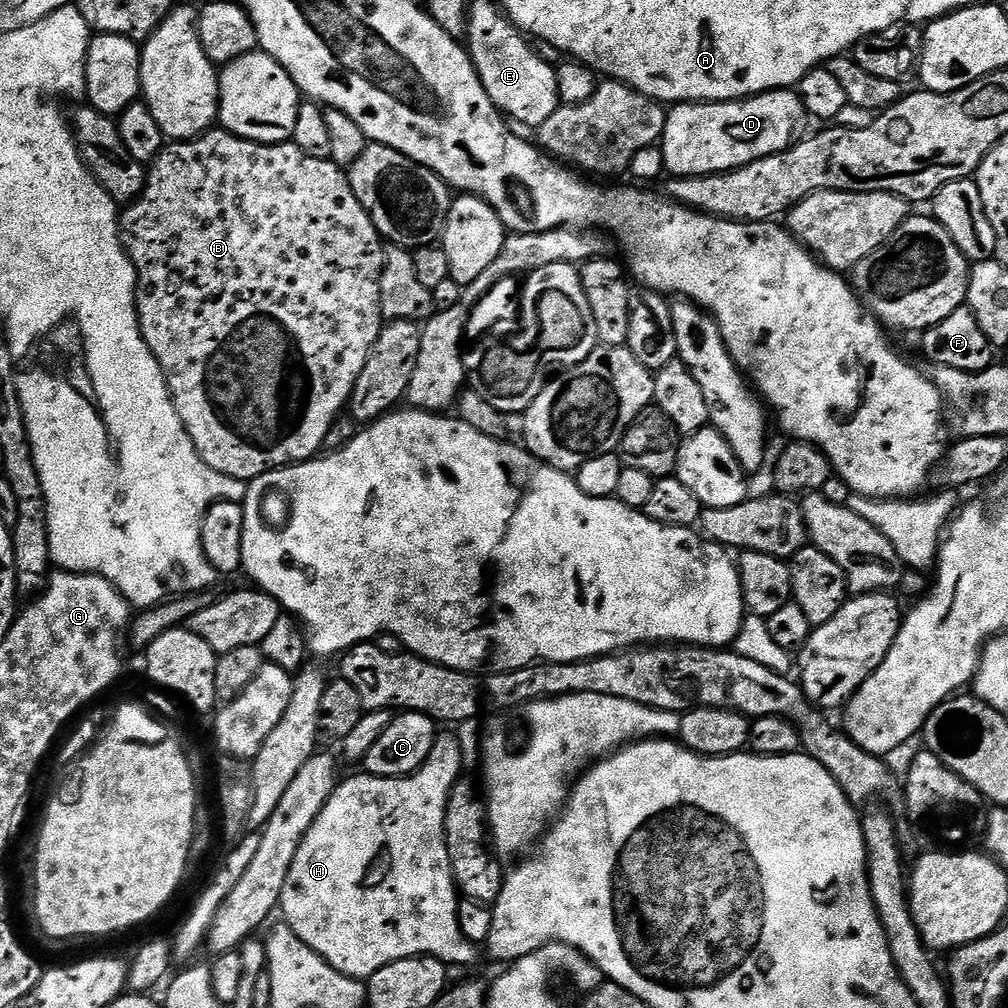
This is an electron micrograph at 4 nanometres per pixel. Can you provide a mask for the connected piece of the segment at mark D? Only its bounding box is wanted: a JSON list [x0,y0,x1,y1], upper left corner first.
[662,90,806,177]

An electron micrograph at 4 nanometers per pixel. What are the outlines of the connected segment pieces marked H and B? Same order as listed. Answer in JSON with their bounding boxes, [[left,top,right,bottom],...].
[[279,735,482,981],[120,130,386,482]]

